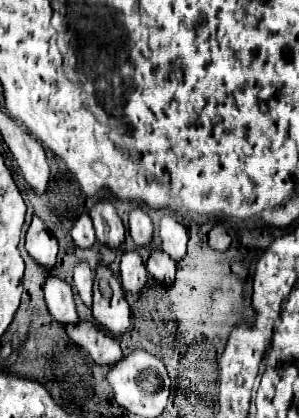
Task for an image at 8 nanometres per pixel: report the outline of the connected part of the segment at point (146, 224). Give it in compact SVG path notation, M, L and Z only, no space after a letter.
M142 210L130 212L130 236L136 242L136 246L148 246L152 240L152 220Z

